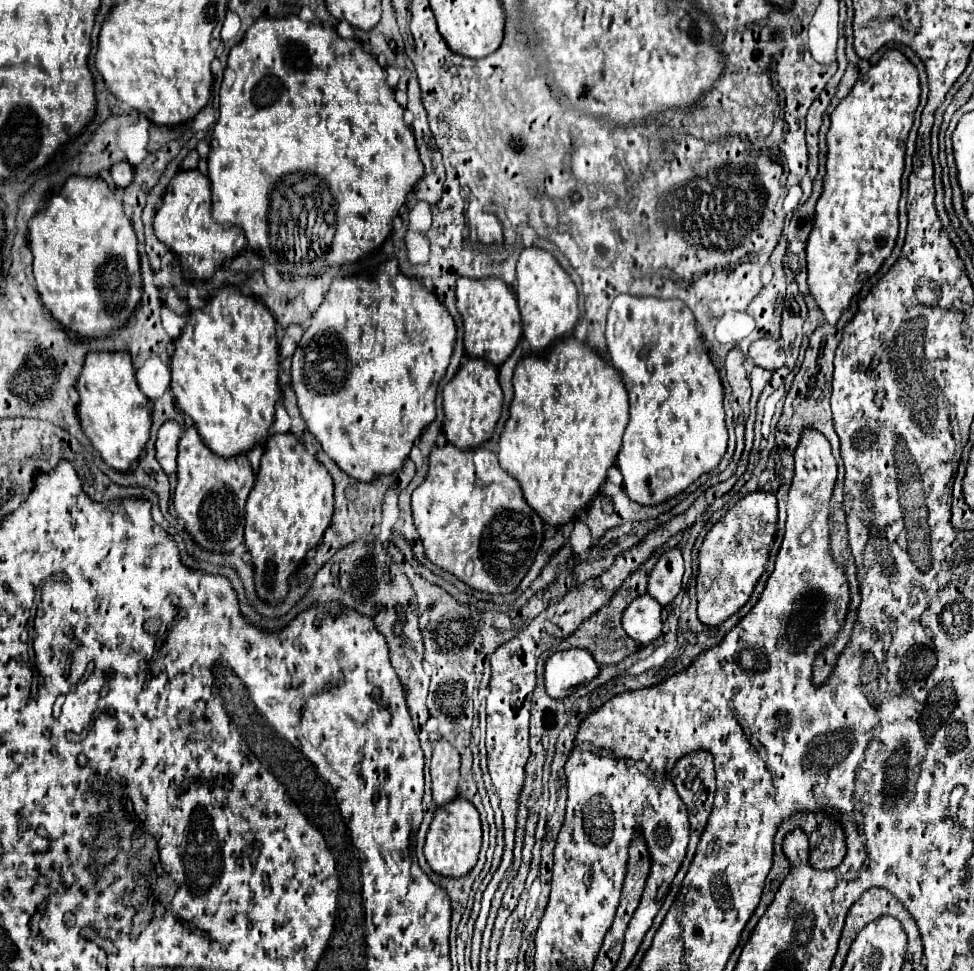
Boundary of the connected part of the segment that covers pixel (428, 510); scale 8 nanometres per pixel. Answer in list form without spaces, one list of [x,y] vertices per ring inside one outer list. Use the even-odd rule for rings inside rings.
[[[452,444],[434,448],[428,456],[428,474],[424,482],[412,492],[412,514],[424,544],[426,556],[438,566],[460,578],[474,590],[488,594],[510,594],[516,590],[528,572],[544,538],[544,522],[524,500],[522,488],[514,476],[506,474],[494,452],[486,446],[460,450]]]

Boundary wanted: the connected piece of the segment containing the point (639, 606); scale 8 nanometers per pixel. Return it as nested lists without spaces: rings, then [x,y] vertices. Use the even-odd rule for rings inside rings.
[[[638,596],[622,616],[622,628],[638,644],[650,644],[662,634],[662,606],[650,596]]]

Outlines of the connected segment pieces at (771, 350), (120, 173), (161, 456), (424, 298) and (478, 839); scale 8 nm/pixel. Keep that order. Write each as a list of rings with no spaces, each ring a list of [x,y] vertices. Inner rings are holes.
[[[772,338],[756,340],[750,346],[750,358],[756,366],[760,366],[764,370],[772,370],[772,372],[784,366],[784,350]]]
[[[118,162],[110,168],[110,174],[114,178],[114,184],[118,188],[126,188],[130,182],[132,182],[132,174],[134,174],[134,168],[128,164],[128,162]]]
[[[174,420],[164,422],[158,430],[156,460],[168,476],[176,474],[176,456],[178,456],[178,438],[180,438],[180,434],[182,434],[182,426]]]
[[[398,260],[382,262],[372,274],[336,276],[332,280],[332,284],[330,284],[330,290],[328,290],[324,302],[314,312],[312,322],[306,328],[306,332],[302,334],[302,340],[300,340],[300,344],[298,344],[298,348],[296,348],[294,356],[292,356],[292,390],[294,390],[296,398],[298,398],[298,408],[302,412],[302,418],[306,420],[308,432],[314,434],[314,438],[322,444],[324,452],[354,480],[368,482],[368,480],[374,480],[376,476],[392,474],[392,472],[400,470],[404,460],[410,454],[410,448],[412,448],[414,440],[420,436],[420,432],[436,416],[434,400],[436,400],[436,392],[438,392],[438,382],[446,374],[446,368],[448,368],[452,352],[454,352],[454,344],[456,344],[456,324],[454,324],[454,318],[450,316],[450,312],[446,310],[444,302],[440,302],[438,296],[430,288],[426,288],[420,278],[404,276],[400,272]]]
[[[458,796],[452,802],[436,808],[430,830],[426,834],[424,856],[434,872],[450,878],[460,878],[474,868],[478,860],[480,844],[482,844],[482,828],[480,828],[478,810],[474,808],[472,802]]]

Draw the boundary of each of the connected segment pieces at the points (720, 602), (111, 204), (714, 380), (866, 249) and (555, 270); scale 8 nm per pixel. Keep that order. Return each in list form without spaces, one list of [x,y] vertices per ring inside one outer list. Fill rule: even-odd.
[[[752,492],[728,508],[728,512],[710,528],[698,554],[696,598],[700,622],[706,626],[718,626],[746,604],[756,580],[766,568],[770,542],[776,534],[776,522],[778,508],[774,494]]]
[[[80,174],[70,176],[62,190],[48,200],[46,208],[28,222],[28,230],[38,294],[54,320],[84,338],[96,338],[110,334],[132,316],[142,292],[138,238],[130,218],[124,214],[122,202],[102,178],[88,178]]]
[[[630,294],[616,296],[608,312],[606,340],[612,366],[624,374],[630,396],[630,422],[626,426],[624,442],[616,460],[618,470],[624,476],[622,486],[628,498],[636,504],[660,504],[686,490],[694,480],[720,464],[728,442],[722,406],[724,388],[718,370],[714,368],[702,342],[702,336],[696,330],[696,318],[682,300]],[[667,469],[672,472],[672,478],[666,482],[658,480],[656,476],[665,475]]]
[[[888,50],[882,60],[862,76],[850,94],[830,114],[830,130],[826,134],[826,176],[824,192],[816,204],[814,228],[806,244],[808,288],[826,322],[834,326],[850,300],[860,292],[862,284],[876,274],[882,262],[890,256],[898,236],[898,200],[900,178],[904,170],[906,138],[914,122],[914,112],[920,102],[918,72],[898,50]]]
[[[524,248],[518,260],[518,306],[524,324],[524,338],[534,352],[544,352],[552,342],[572,334],[578,322],[578,292],[566,270],[552,254],[540,248]]]

